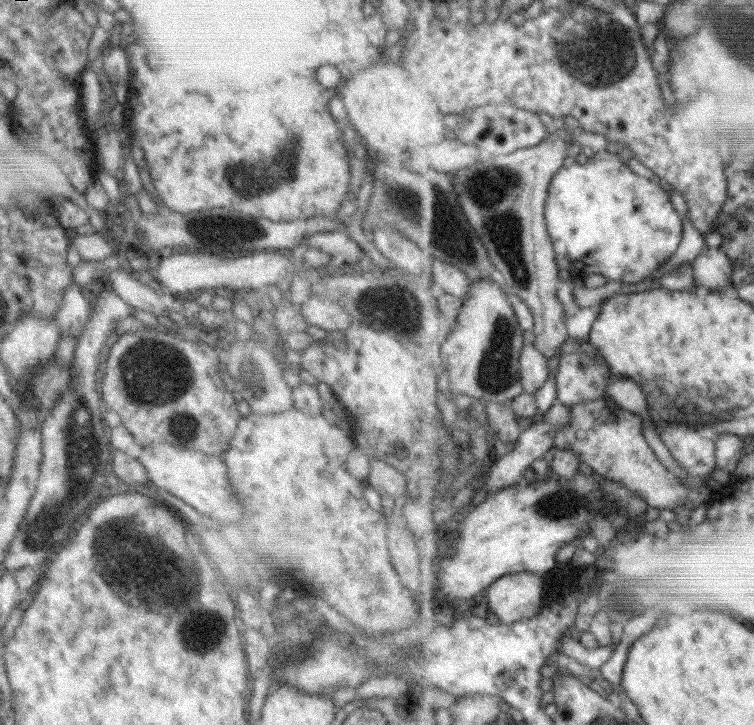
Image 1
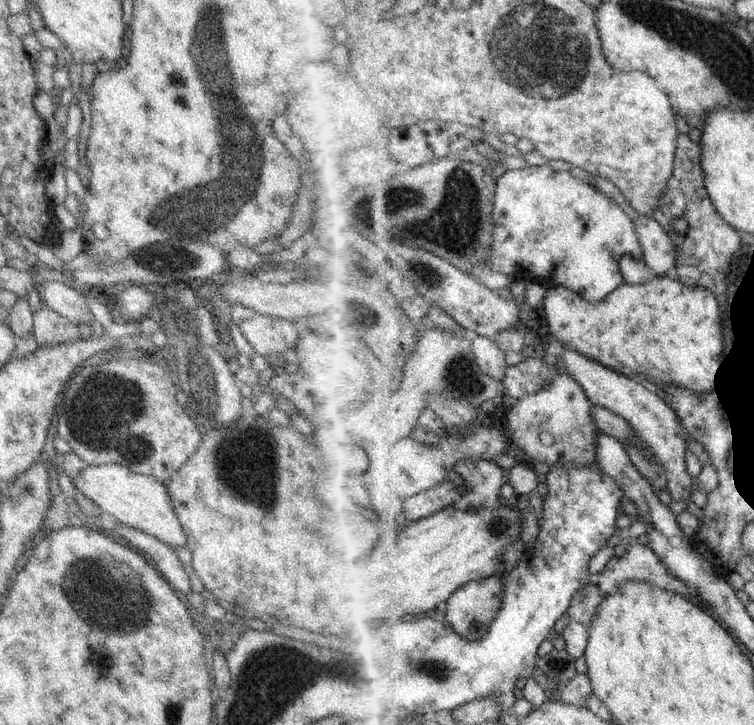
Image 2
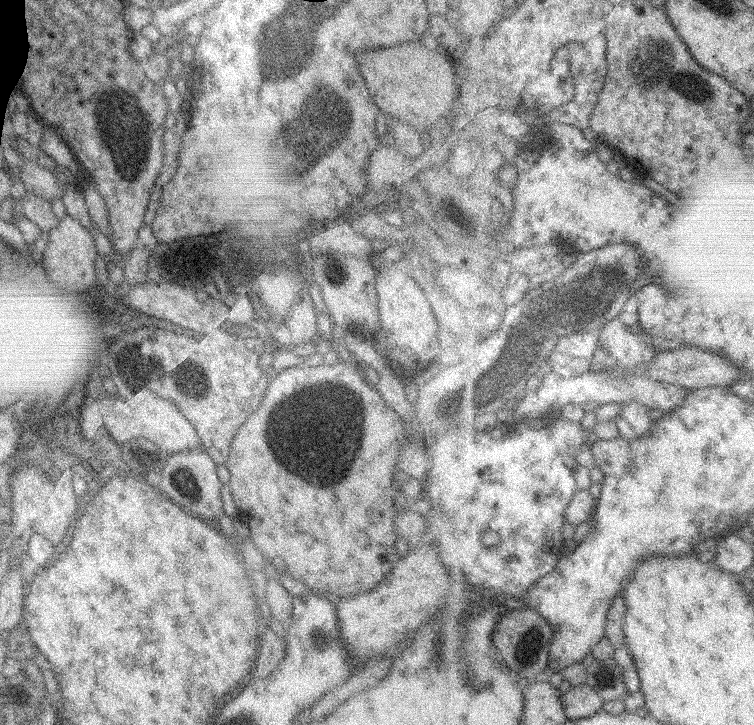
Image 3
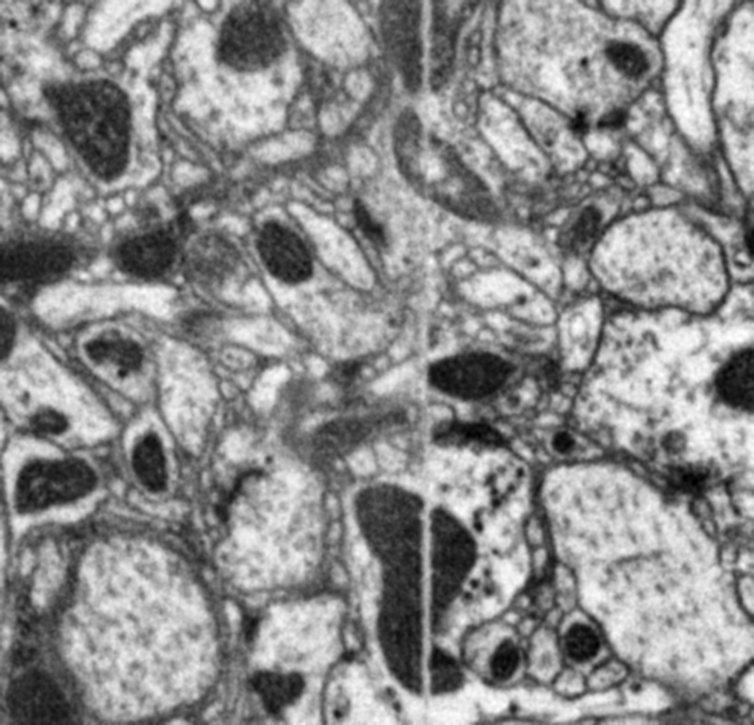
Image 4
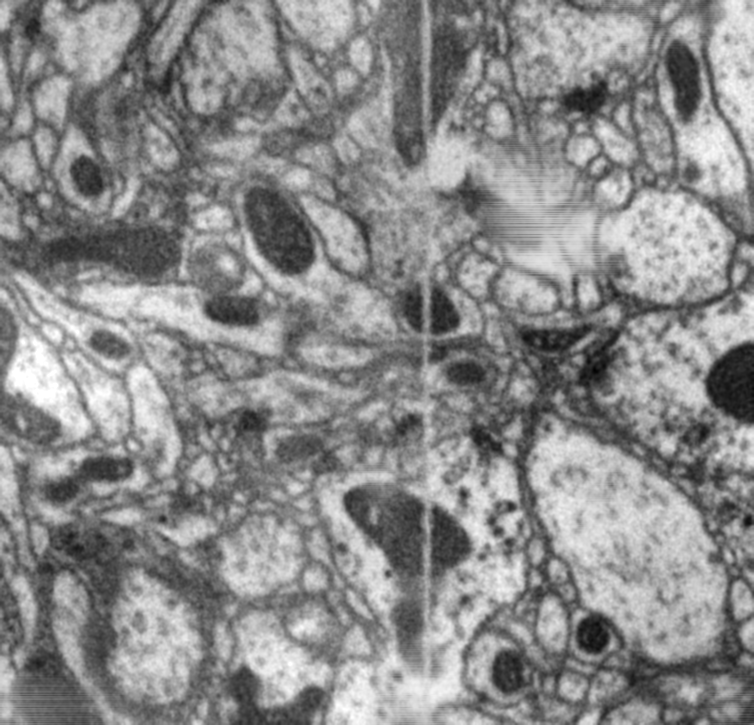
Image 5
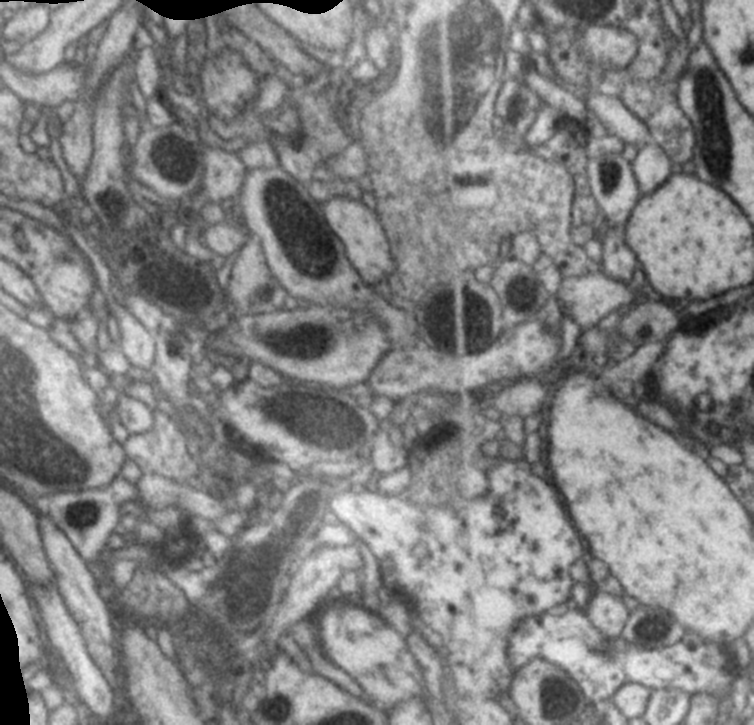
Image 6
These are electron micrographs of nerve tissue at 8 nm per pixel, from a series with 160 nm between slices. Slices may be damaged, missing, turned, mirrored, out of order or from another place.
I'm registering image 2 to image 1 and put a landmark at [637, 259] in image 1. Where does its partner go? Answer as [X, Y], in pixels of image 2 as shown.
[593, 262]

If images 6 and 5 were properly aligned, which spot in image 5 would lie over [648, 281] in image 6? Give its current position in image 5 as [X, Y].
[617, 277]

